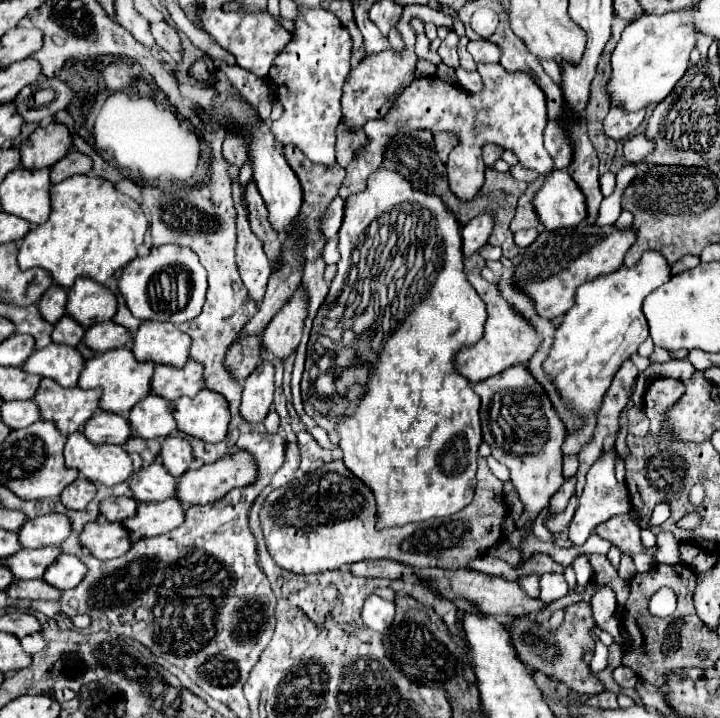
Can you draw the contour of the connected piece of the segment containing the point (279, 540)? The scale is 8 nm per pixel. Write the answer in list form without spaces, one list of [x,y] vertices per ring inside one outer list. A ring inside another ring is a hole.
[[[479,458],[477,488],[467,508],[455,512],[455,516],[431,518],[379,532],[375,530],[379,514],[373,492],[345,468],[343,460],[331,460],[315,472],[305,474],[305,478],[273,490],[259,518],[267,548],[281,568],[295,574],[319,574],[375,558],[391,558],[417,568],[465,568],[467,562],[485,556],[489,548],[503,540],[503,530],[493,530],[493,526],[505,514],[503,482],[491,474],[485,458]]]

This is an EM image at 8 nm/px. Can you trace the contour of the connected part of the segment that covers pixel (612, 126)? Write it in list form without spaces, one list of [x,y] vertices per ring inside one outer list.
[[[613,106],[603,122],[603,128],[607,132],[609,138],[613,140],[623,140],[623,138],[629,138],[631,134],[635,134],[635,130],[639,128],[639,124],[643,122],[647,110],[641,108],[639,112],[627,112],[625,108],[619,108],[619,106]]]

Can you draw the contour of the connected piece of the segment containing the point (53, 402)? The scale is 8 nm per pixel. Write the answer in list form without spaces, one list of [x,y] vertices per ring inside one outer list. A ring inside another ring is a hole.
[[[43,378],[33,402],[41,410],[43,420],[51,420],[67,436],[83,428],[83,424],[93,416],[101,402],[101,388],[63,388],[55,380]]]

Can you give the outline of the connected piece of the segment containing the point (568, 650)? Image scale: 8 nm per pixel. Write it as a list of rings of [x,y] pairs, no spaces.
[[[577,602],[573,606],[567,606],[565,622],[559,626],[559,630],[549,632],[545,626],[531,622],[529,618],[519,618],[515,620],[515,626],[511,628],[511,638],[513,646],[517,650],[517,656],[527,664],[531,670],[541,670],[547,676],[555,676],[557,680],[565,682],[569,688],[581,692],[581,694],[599,694],[603,692],[601,682],[597,682],[589,666],[581,660],[581,654],[587,648],[595,646],[595,640],[589,636],[589,630],[595,626],[595,618],[591,612],[591,604],[587,602]]]

